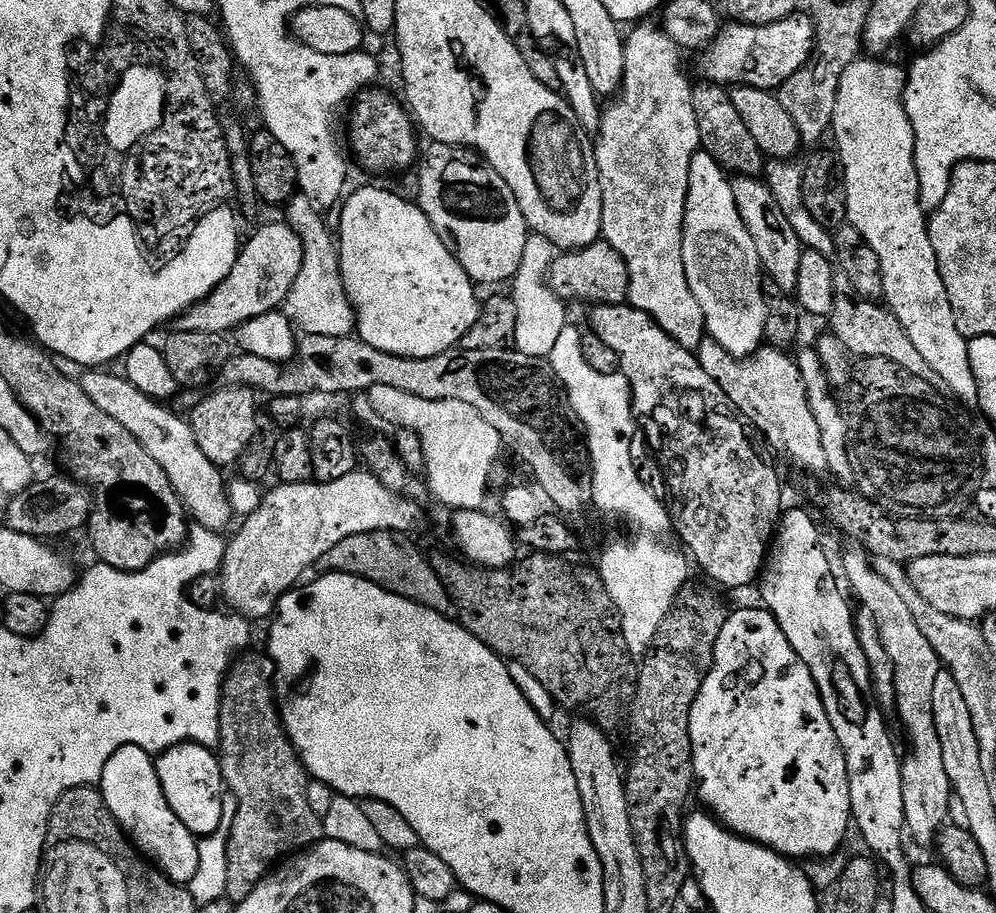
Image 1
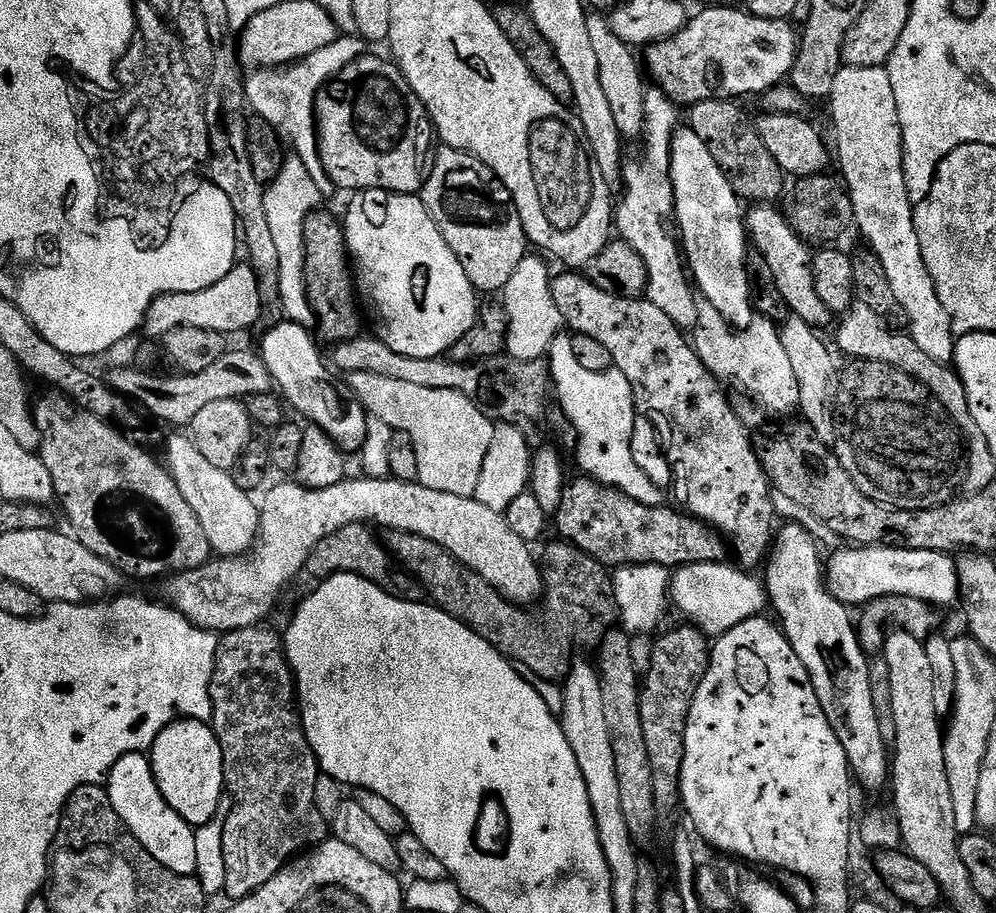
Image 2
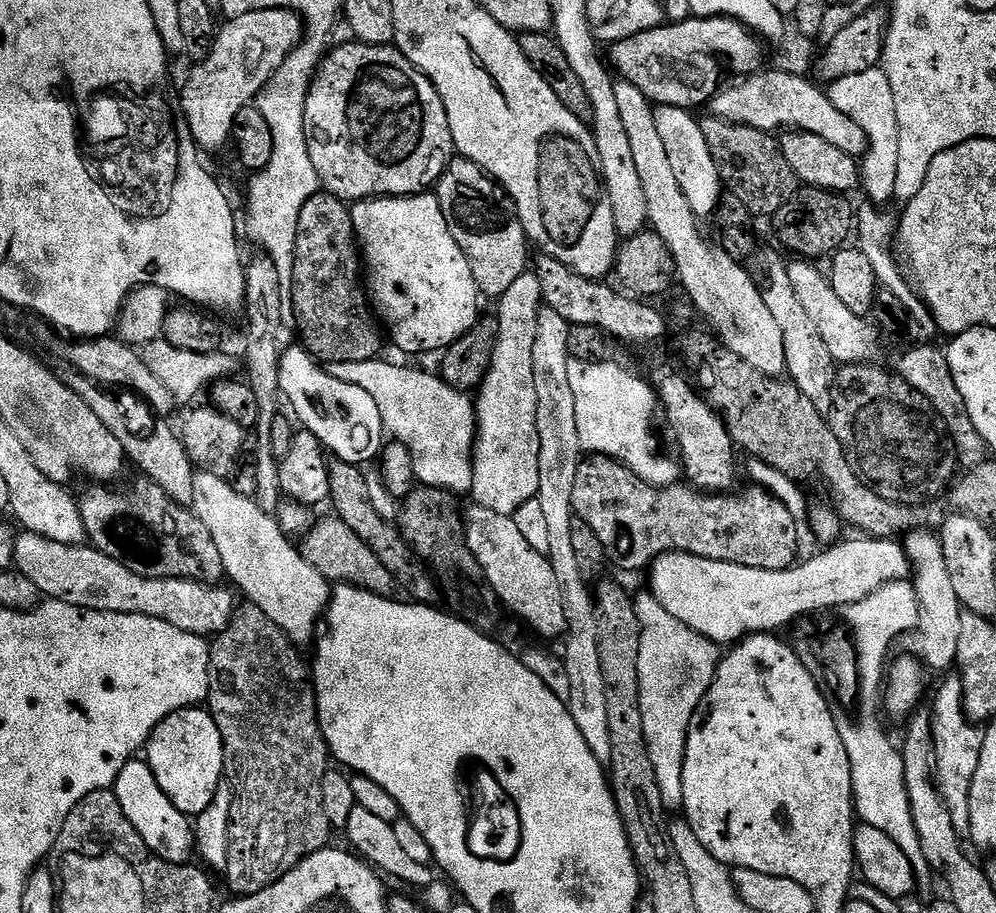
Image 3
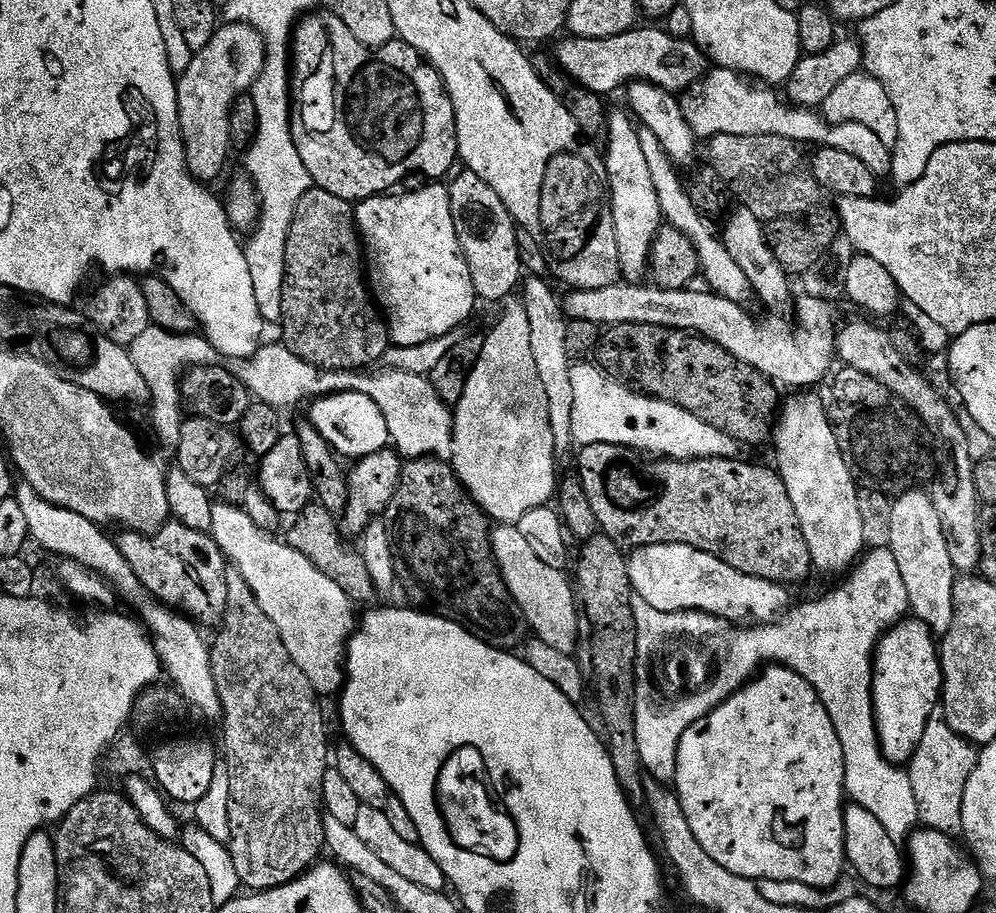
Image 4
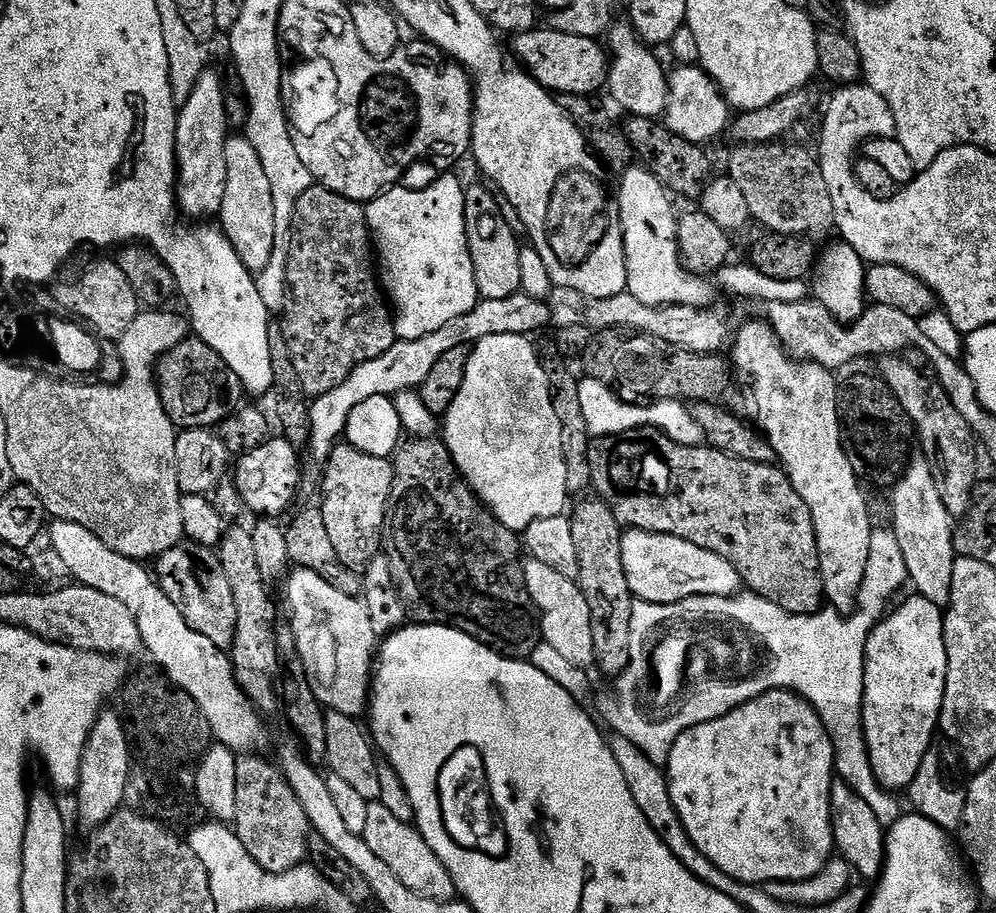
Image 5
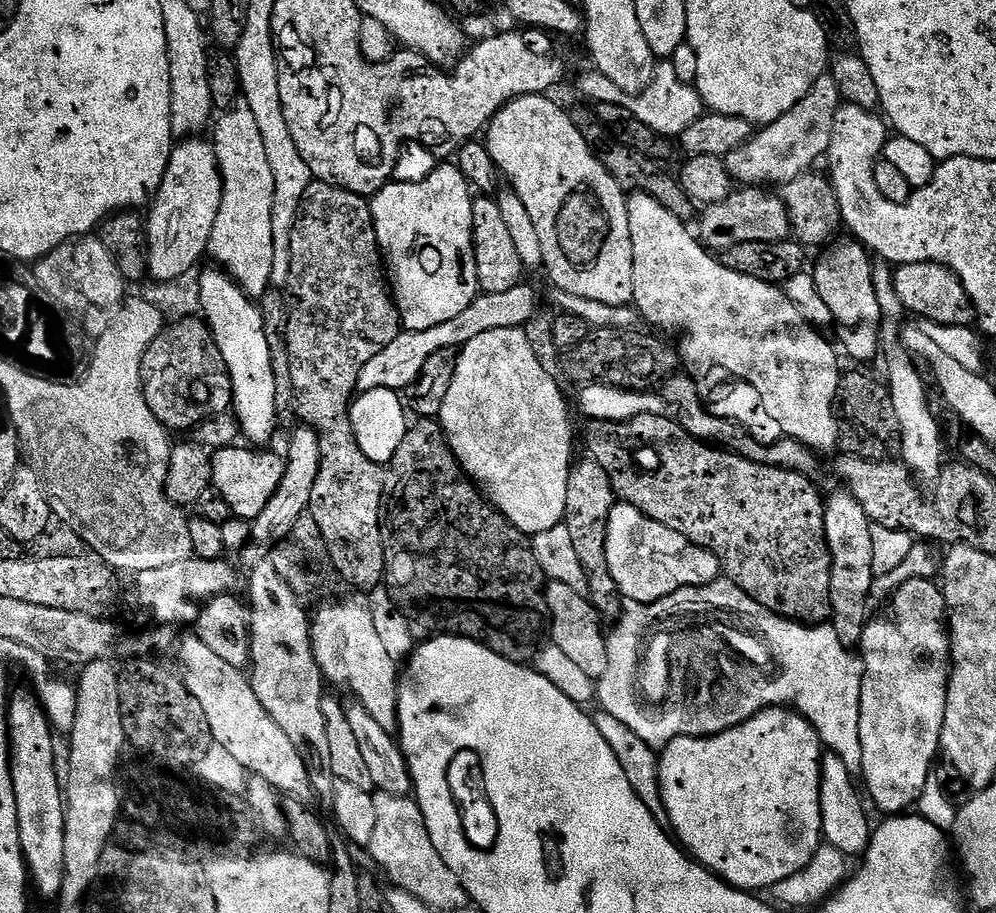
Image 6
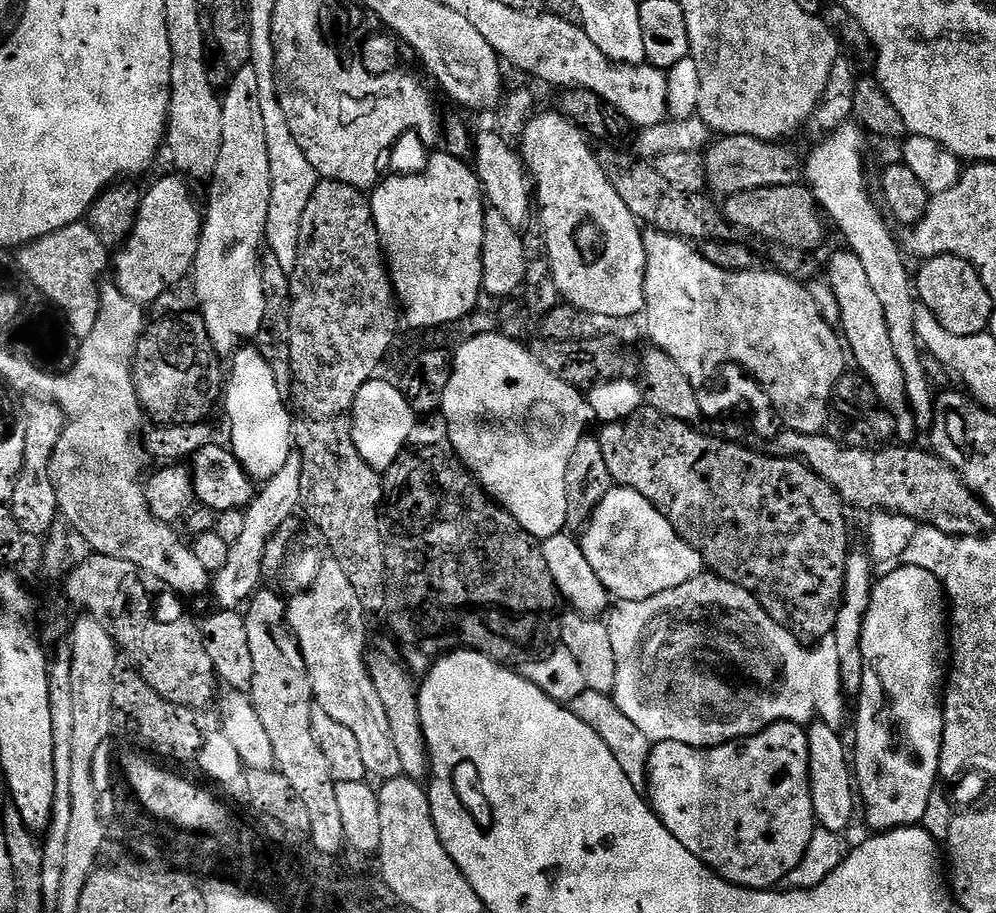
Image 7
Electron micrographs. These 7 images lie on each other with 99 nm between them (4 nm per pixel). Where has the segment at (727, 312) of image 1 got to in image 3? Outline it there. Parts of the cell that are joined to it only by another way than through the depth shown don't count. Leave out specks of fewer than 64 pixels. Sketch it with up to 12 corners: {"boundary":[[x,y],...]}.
{"boundary":[[661,104],[654,123],[674,178],[698,218],[722,185],[700,120]]}

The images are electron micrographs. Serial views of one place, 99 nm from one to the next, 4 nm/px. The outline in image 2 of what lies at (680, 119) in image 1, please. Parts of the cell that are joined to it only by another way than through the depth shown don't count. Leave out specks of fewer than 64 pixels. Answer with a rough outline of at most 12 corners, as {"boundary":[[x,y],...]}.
{"boundary":[[645,91],[644,164],[623,165],[619,239],[646,266],[647,300],[692,330],[694,291],[670,223],[672,139],[682,124]]}

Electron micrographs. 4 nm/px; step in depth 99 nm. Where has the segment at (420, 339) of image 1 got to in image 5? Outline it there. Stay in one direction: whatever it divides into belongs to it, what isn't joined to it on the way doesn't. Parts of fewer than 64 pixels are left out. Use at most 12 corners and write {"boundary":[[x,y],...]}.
{"boundary":[[465,185],[367,201],[397,340],[474,310]]}

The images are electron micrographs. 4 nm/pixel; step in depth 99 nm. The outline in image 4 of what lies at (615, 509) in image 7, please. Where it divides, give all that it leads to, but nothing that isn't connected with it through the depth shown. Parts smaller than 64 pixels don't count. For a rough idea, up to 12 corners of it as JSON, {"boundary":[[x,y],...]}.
{"boundary":[[694,546],[628,556],[633,593],[738,626],[777,619],[785,585]]}

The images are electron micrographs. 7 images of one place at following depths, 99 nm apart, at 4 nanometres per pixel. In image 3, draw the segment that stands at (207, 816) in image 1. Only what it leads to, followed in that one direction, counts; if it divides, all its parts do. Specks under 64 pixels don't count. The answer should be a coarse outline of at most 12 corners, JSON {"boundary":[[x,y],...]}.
{"boundary":[[200,706],[145,744],[166,796],[190,818],[224,780],[221,731]]}

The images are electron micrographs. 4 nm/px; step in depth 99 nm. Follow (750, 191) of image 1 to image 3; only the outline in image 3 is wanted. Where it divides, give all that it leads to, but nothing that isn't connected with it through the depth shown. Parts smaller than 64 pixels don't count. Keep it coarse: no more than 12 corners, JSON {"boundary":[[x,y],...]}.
{"boundary":[[815,263],[787,265],[806,318],[837,365],[873,359],[874,328],[846,310]]}

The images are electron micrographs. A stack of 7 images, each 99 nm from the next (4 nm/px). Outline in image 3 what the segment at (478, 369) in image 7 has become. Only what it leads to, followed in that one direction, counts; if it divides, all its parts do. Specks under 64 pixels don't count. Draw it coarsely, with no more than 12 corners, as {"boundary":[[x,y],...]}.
{"boundary":[[535,271],[498,298],[480,384],[471,499],[536,499]]}

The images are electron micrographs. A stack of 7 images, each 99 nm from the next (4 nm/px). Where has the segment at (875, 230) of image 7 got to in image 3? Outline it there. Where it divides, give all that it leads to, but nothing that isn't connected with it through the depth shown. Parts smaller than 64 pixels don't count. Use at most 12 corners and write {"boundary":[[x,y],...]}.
{"boundary":[[932,530],[903,537],[918,594],[919,659],[956,663],[962,609]]}

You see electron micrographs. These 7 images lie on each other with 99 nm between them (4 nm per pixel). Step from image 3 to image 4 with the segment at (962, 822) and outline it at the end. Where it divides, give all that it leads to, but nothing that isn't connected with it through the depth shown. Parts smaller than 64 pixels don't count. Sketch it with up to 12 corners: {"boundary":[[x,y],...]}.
{"boundary":[[937,709],[906,765],[920,824],[963,835],[979,751]]}

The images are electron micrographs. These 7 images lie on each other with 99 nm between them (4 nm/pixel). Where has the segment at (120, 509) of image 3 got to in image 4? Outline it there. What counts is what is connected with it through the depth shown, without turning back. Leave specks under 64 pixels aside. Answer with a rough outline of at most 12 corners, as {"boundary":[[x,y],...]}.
{"boundary":[[179,522],[124,530],[118,550],[149,597],[200,626],[228,609],[230,564]]}

